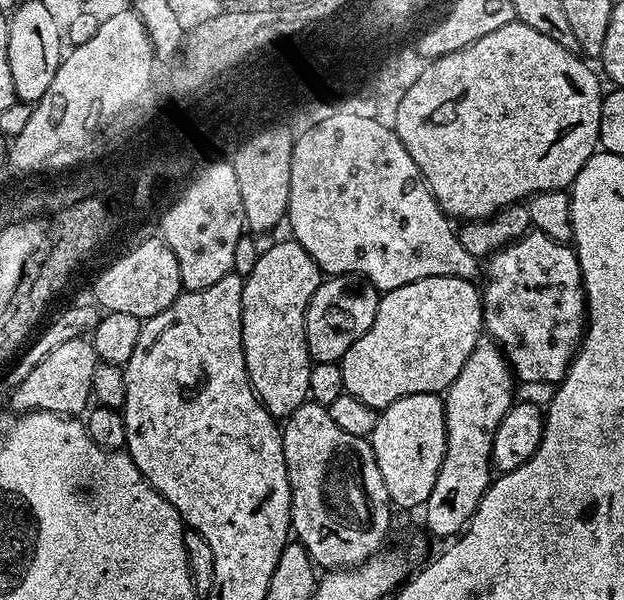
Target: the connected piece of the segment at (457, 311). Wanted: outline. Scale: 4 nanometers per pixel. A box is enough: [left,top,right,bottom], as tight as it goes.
[343,276,484,410]

